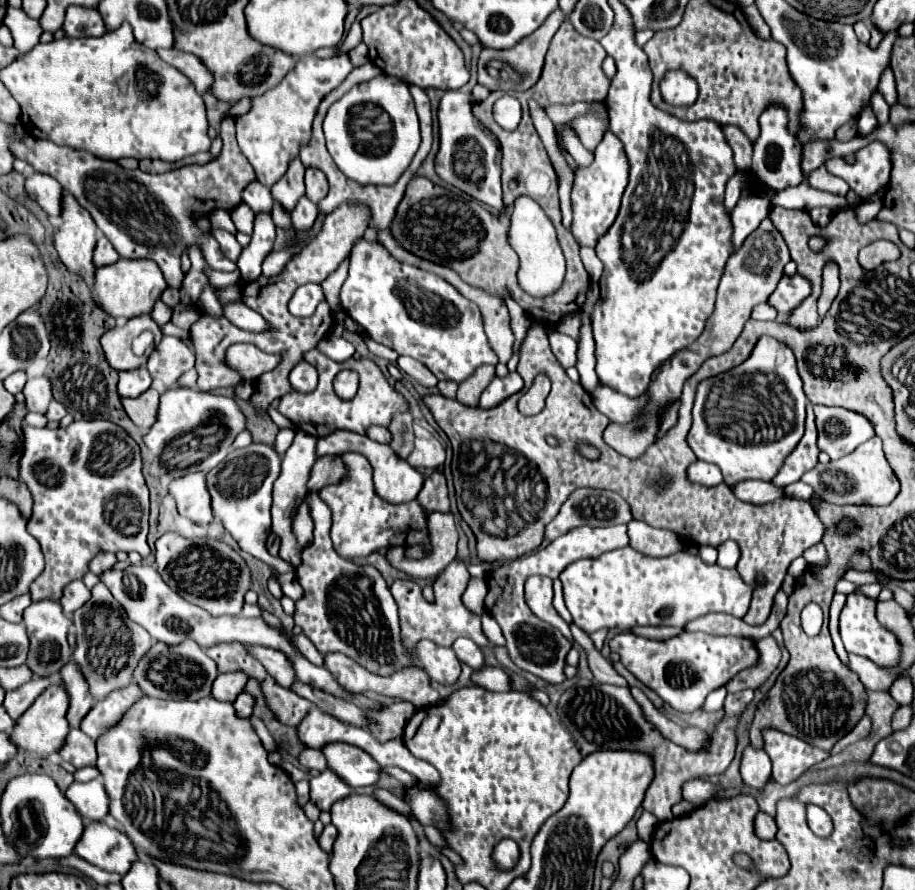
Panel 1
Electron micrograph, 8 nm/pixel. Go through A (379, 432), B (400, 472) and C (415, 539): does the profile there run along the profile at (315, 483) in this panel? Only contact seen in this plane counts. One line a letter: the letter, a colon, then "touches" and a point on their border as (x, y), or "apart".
A: apart
B: touches (328, 454)
C: touches (339, 478)

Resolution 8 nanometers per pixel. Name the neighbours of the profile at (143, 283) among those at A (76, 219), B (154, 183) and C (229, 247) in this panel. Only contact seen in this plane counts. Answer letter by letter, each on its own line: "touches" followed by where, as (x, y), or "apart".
A: touches (93, 276)
B: touches (151, 261)
C: apart

